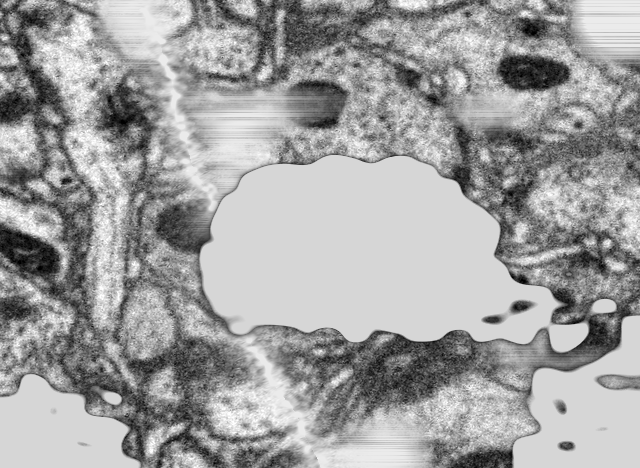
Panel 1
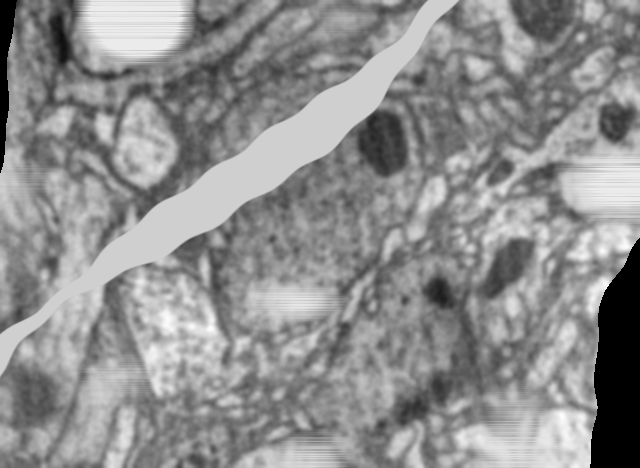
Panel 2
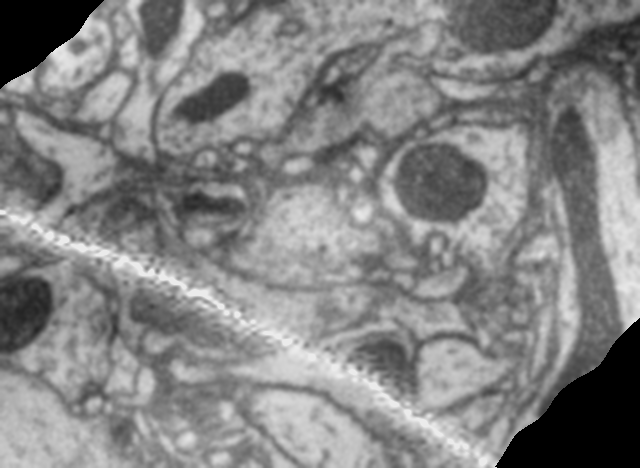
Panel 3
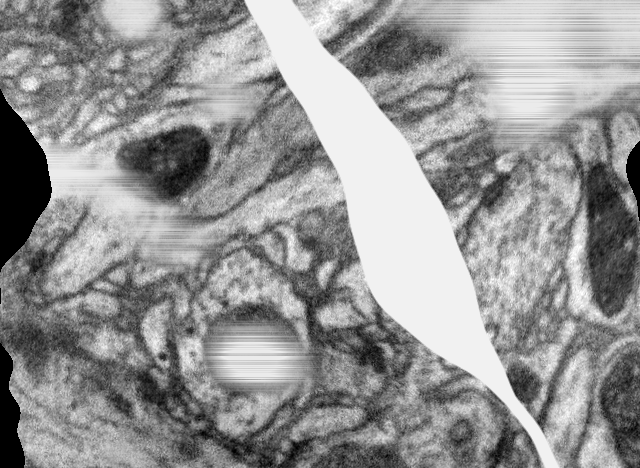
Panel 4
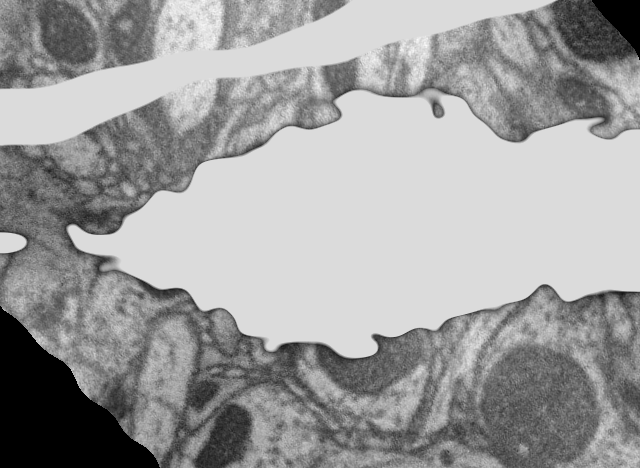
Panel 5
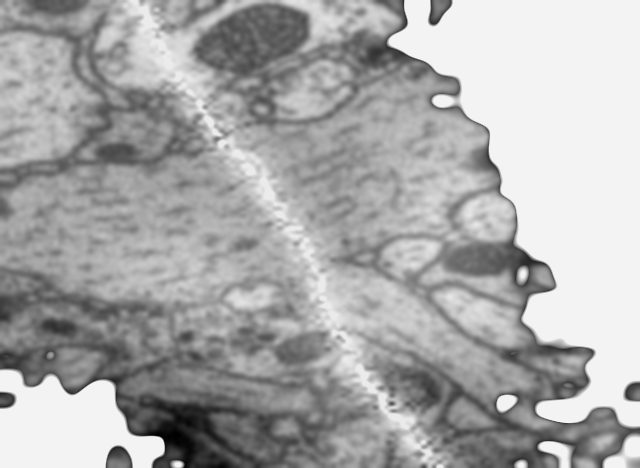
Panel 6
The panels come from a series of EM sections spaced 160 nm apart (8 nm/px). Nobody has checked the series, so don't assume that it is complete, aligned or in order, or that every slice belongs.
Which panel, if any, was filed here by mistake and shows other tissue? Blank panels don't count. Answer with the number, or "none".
6

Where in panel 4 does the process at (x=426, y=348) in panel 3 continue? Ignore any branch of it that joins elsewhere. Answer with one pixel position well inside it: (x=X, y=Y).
(x=110, y=233)

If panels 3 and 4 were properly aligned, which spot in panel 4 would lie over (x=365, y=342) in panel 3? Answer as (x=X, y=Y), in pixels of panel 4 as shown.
(x=202, y=170)

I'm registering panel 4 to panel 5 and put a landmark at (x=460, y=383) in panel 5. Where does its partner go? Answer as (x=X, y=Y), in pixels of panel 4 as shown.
(x=313, y=439)

